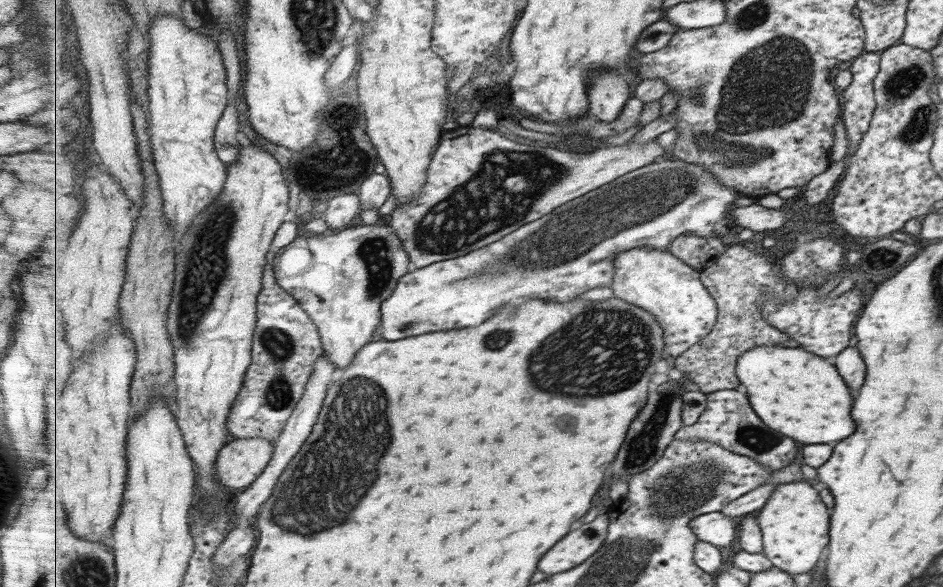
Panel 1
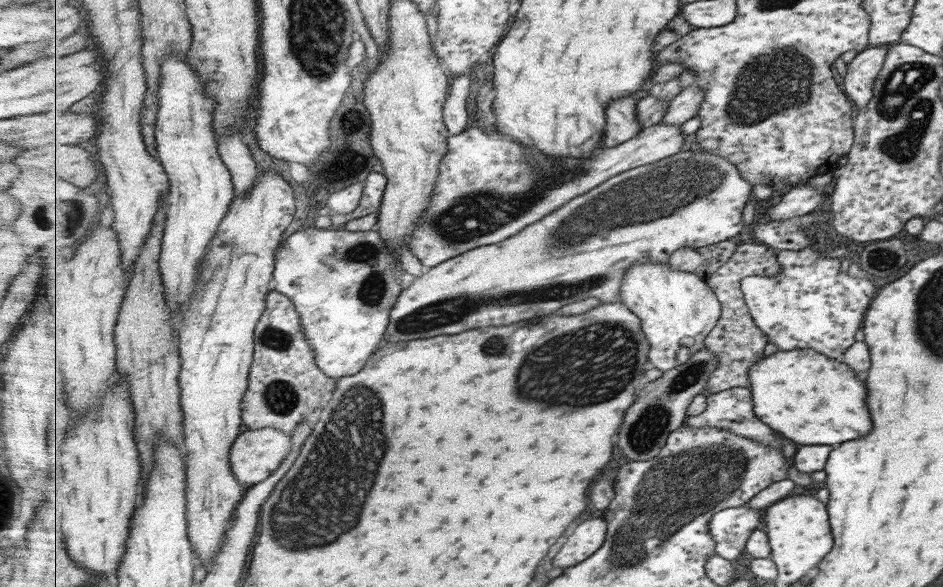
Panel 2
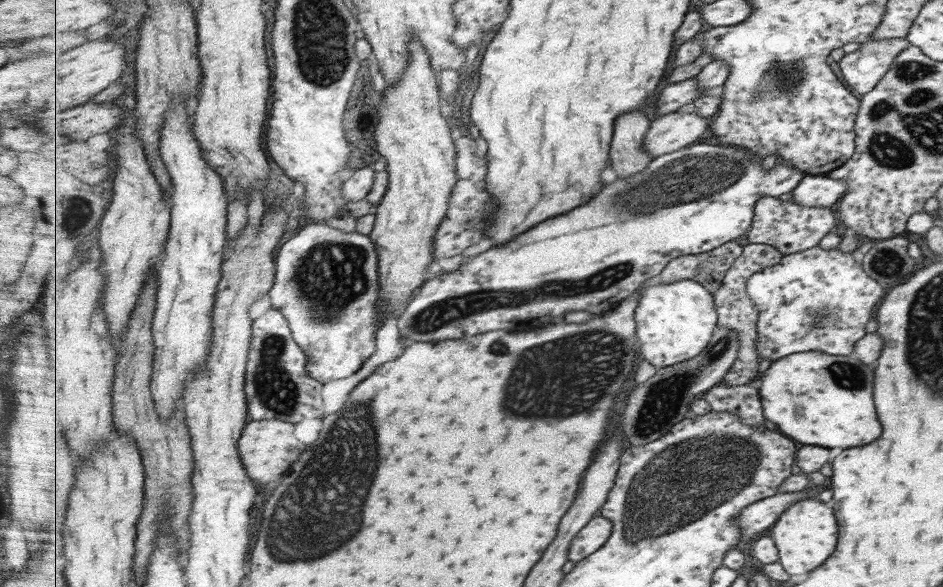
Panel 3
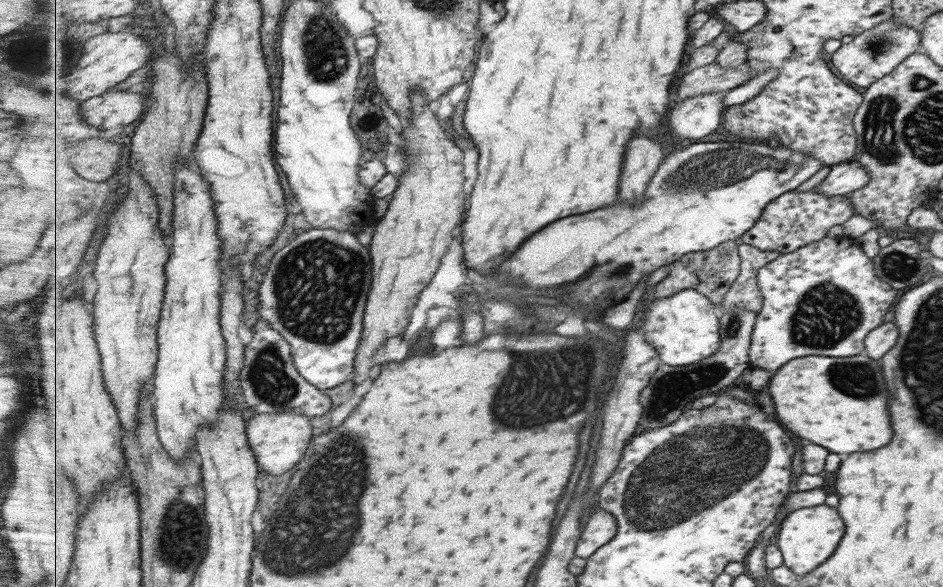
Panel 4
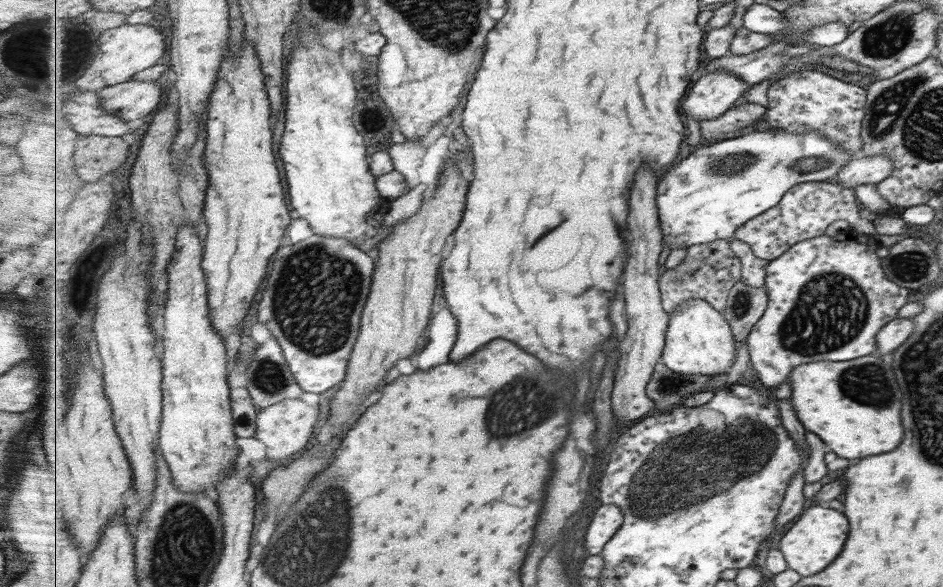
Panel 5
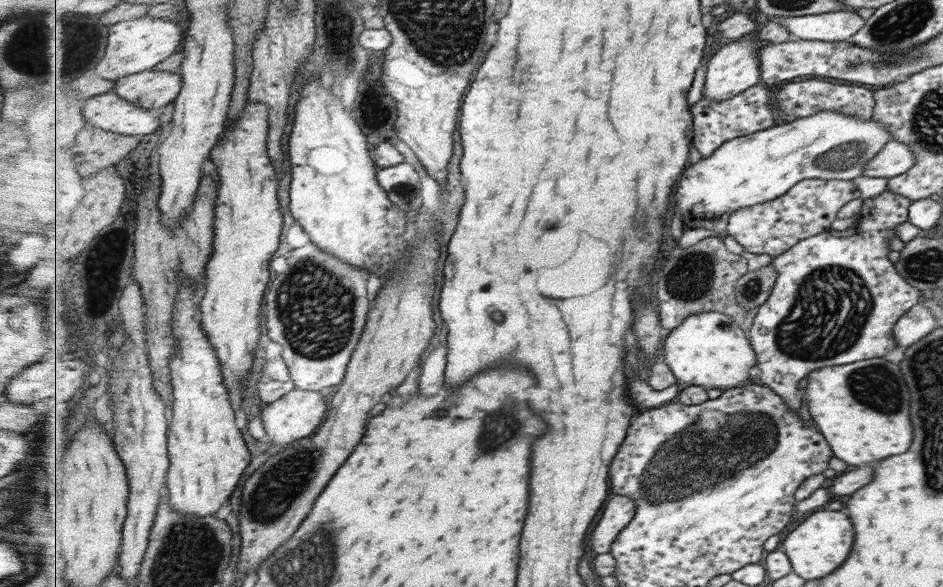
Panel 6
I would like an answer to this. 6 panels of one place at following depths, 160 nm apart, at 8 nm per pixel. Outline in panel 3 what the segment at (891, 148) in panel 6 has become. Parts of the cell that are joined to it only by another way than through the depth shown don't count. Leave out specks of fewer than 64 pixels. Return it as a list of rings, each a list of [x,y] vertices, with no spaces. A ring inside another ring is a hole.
[[[807,174],[791,199],[803,206],[829,208],[846,191],[845,183],[824,175]]]

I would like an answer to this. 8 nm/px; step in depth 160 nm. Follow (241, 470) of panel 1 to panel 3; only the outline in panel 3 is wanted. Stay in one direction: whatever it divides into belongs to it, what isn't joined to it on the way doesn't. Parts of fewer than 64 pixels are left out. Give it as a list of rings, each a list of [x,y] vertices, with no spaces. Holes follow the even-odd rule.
[[[277,419],[252,420],[244,428],[239,443],[246,473],[259,483],[267,482],[267,486],[273,486],[273,482],[281,480],[305,451],[295,436],[295,424]]]

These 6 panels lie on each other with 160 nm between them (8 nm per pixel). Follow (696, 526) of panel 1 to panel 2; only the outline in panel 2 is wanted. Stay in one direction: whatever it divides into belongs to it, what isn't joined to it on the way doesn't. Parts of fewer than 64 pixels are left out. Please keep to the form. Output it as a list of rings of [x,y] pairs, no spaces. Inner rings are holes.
[[[741,506],[727,508],[711,517],[709,530],[716,542],[716,552],[723,558],[737,560],[746,544],[764,521],[765,509]]]

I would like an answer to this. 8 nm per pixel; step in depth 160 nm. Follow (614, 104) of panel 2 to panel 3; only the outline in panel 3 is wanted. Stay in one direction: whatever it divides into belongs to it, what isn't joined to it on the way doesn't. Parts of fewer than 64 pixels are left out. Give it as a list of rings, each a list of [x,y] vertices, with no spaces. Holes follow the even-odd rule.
[[[641,111],[623,113],[618,118],[610,150],[611,166],[618,177],[636,176],[651,164],[653,156],[644,150],[644,138],[651,125]]]

